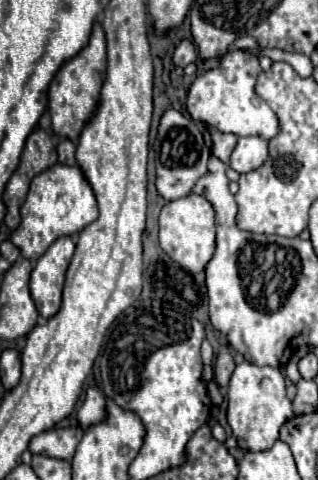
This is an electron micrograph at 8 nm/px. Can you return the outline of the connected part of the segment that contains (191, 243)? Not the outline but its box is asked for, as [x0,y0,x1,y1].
[160,193,216,273]

